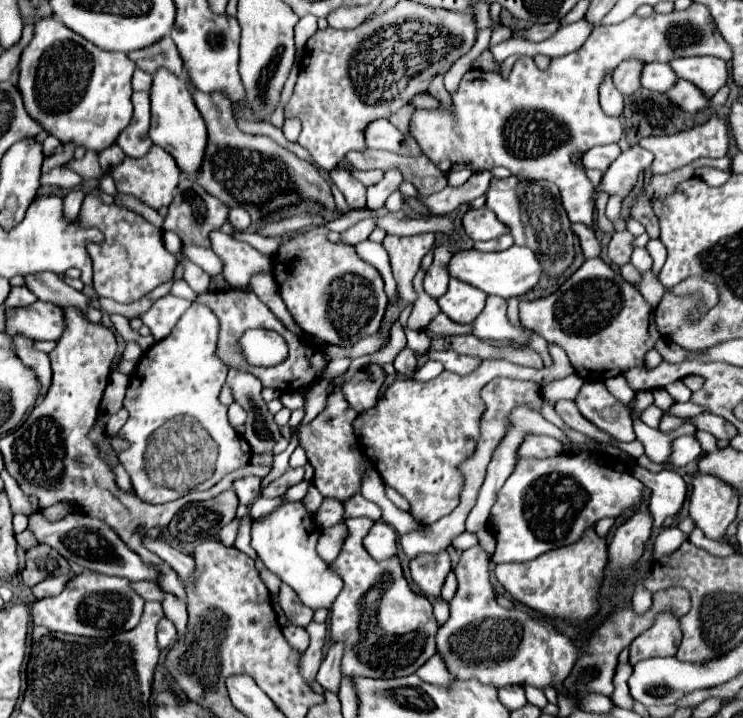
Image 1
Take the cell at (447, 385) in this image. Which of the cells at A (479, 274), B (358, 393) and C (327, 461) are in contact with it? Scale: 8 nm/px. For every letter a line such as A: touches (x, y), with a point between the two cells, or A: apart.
A: apart
B: touches (368, 408)
C: touches (353, 428)

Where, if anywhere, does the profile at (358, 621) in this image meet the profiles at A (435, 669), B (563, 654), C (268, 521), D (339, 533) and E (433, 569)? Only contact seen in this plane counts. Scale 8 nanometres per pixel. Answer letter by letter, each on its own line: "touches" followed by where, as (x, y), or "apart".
A: touches (425, 662)
B: touches (434, 639)
C: touches (340, 578)
D: touches (343, 542)
E: touches (425, 595)

